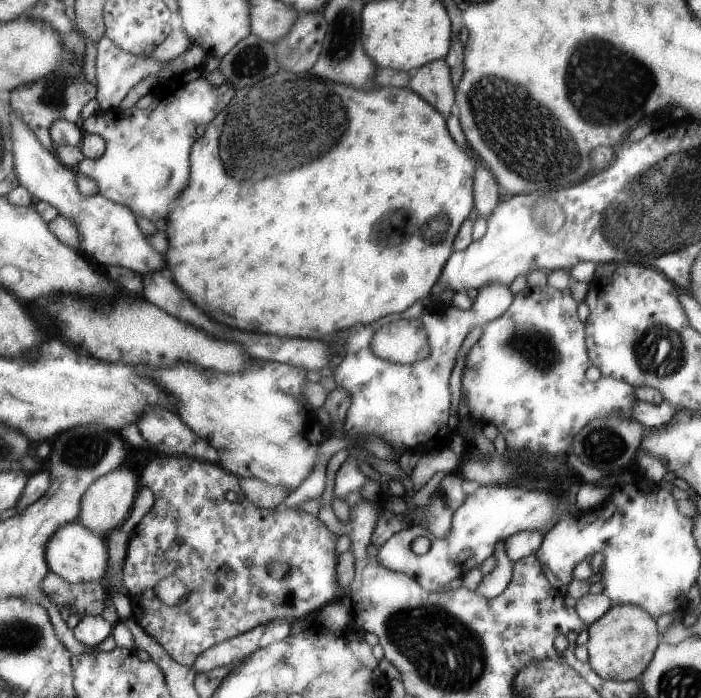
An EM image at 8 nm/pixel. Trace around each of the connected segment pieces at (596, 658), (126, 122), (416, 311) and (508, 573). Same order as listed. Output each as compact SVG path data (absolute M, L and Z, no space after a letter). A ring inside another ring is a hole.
M613 606L593 624L589 625L590 638L587 642L590 667L602 679L616 681L636 680L649 666L652 654L661 642L656 630L656 620L638 606Z
M194 69L184 75L176 75L173 81L158 83L150 93L154 100L146 109L140 110L132 106L126 110L111 109L110 111L98 110L95 115L81 123L82 129L105 135L107 146L105 154L98 159L85 159L78 164L76 174L88 176L98 184L98 194L115 204L122 204L134 213L134 216L148 218L152 224L157 221L167 220L176 208L176 200L182 196L182 190L189 187L190 148L197 142L196 128L198 125L210 124L217 118L230 100L234 98L234 87L224 81L217 88L212 87L206 80L206 75L201 69Z
M493 282L478 289L478 298L476 298L476 302L473 303L470 310L462 310L453 305L446 305L441 300L426 297L412 304L401 315L388 315L371 324L356 324L348 329L346 344L344 344L344 348L339 348L341 357L335 361L335 368L332 372L332 377L338 384L338 388L344 388L350 394L350 408L348 408L348 413L344 420L343 431L347 435L362 436L362 438L370 438L372 434L378 436L380 440L390 444L394 448L394 452L396 452L396 458L388 460L390 462L398 461L406 452L425 453L432 447L435 449L447 448L455 434L451 428L448 430L448 420L450 420L450 400L452 400L450 374L452 374L452 370L456 366L458 348L462 346L462 342L468 336L470 328L480 327L483 329L486 324L490 324L492 320L504 315L504 312L512 305L514 299L514 294L510 292L509 286L501 282ZM401 319L414 319L422 322L422 326L426 330L426 340L428 340L428 346L430 346L430 352L428 352L426 358L412 363L392 364L392 362L386 362L386 360L378 358L370 350L370 340L372 340L374 332L378 328L390 324L390 322Z
M498 540L496 542L496 550L494 556L496 558L496 567L483 577L482 582L478 584L475 592L480 594L480 597L484 596L486 599L494 599L506 588L508 584L512 582L514 562L508 558L506 550L504 552L505 541Z

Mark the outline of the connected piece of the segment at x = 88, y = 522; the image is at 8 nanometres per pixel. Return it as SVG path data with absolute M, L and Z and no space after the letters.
M124 465L108 472L101 479L94 480L94 483L90 484L89 491L85 493L85 497L81 501L81 512L78 514L77 521L99 537L104 536L108 530L119 529L122 522L126 520L128 512L133 509L132 502L137 496L136 490L138 490L136 472L128 470Z

